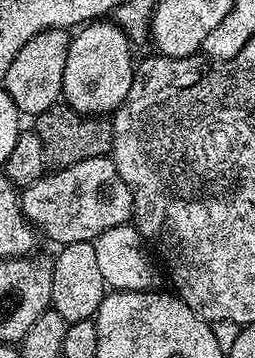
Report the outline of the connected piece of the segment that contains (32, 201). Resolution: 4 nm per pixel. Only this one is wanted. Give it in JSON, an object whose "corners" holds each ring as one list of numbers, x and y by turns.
{"corners":[[110,155,97,158,85,158,85,162,77,162,68,168,48,171,33,186,22,189,21,203,23,214,40,233,43,232,51,240,56,240,59,246,85,242,94,242,105,230,113,230,113,226,121,226,132,219,131,191,129,186,117,174,117,166]]}

